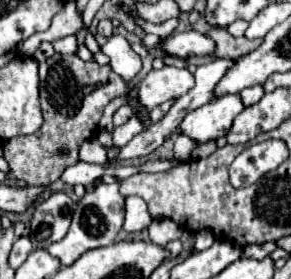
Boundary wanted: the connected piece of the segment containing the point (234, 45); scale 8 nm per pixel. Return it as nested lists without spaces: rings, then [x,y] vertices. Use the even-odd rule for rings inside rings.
[[[209,28],[209,32],[205,34],[215,42],[215,56],[217,58],[227,58],[227,60],[237,60],[237,56],[245,56],[251,50],[255,50],[257,46],[261,46],[261,38],[259,40],[249,40],[245,36],[235,38],[227,32],[227,28]]]

